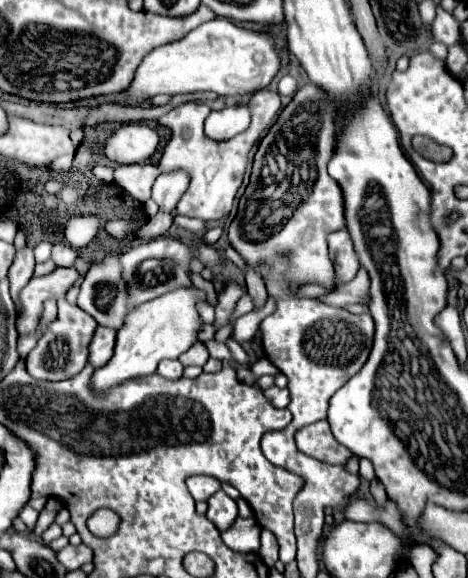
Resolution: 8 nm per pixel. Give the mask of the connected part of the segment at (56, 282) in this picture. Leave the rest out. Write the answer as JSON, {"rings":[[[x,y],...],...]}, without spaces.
{"rings":[[[55,268],[55,272],[47,276],[33,276],[25,292],[21,292],[21,306],[25,306],[25,318],[17,318],[19,334],[31,334],[43,310],[45,300],[65,298],[69,288],[77,282],[79,272],[75,268]]]}

